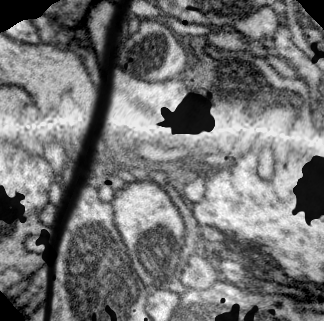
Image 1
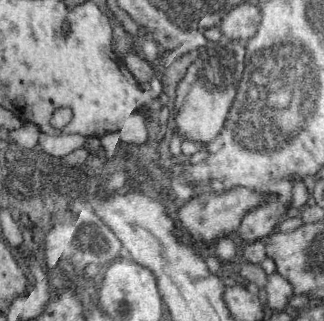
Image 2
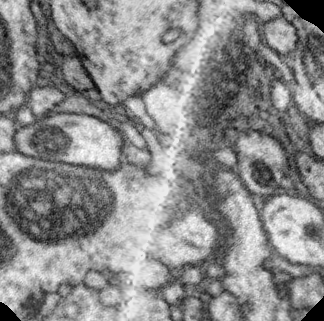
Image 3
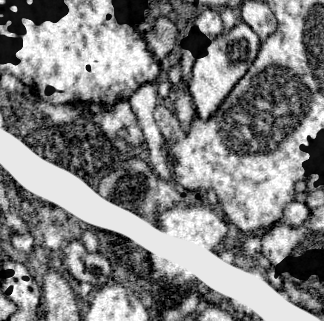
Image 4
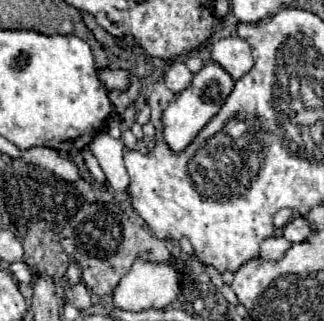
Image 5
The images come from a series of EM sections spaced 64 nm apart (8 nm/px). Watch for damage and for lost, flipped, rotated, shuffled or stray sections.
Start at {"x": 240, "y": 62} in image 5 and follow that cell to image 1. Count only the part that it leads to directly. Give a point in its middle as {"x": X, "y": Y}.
{"x": 159, "y": 305}

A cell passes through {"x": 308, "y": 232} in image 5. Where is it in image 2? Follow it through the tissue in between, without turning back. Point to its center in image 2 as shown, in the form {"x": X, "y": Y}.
{"x": 314, "y": 214}

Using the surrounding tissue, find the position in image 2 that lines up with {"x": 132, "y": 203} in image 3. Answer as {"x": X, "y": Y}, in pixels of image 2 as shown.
{"x": 227, "y": 164}

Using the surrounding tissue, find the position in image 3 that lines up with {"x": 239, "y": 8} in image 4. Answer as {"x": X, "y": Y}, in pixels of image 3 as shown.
{"x": 0, "y": 116}

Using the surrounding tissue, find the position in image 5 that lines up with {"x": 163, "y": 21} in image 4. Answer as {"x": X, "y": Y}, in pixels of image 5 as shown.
{"x": 125, "y": 74}

